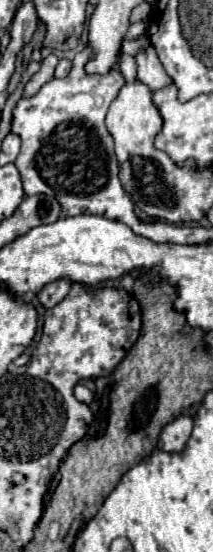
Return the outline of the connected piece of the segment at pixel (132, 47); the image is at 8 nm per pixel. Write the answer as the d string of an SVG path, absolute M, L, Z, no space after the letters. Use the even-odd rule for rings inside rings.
M141 36L137 40L123 40L121 42L121 54L131 54L133 56L143 46L143 42L147 44L147 38L145 36Z

